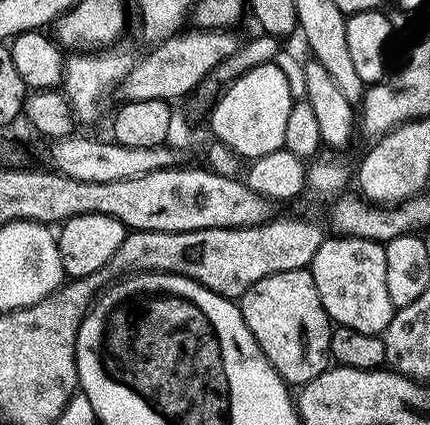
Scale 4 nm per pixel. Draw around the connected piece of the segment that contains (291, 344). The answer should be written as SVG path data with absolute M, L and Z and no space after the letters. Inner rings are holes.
M311 268L282 271L278 275L266 275L266 279L258 279L254 287L250 287L238 298L238 305L240 318L246 323L250 335L254 335L258 347L264 352L264 357L289 386L303 387L306 383L318 379L318 375L322 375L330 368L328 348L334 323L326 315L322 299L318 299L318 287L314 287Z

